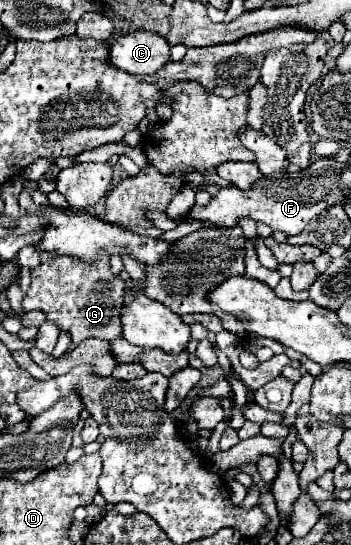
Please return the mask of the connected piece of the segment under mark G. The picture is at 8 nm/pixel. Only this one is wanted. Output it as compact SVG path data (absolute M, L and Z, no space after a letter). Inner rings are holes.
M41 252L41 264L31 270L31 288L23 296L21 308L23 312L41 310L49 322L53 322L61 332L67 332L71 336L71 344L67 348L67 354L81 344L87 338L99 338L99 340L115 340L121 336L121 308L123 308L123 294L127 290L125 280L121 280L119 274L111 272L109 256L101 252L97 260L81 260L75 256L63 256L63 254L49 254Z

